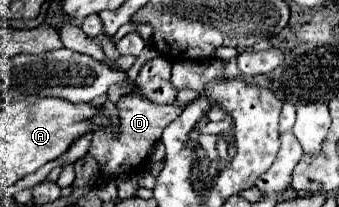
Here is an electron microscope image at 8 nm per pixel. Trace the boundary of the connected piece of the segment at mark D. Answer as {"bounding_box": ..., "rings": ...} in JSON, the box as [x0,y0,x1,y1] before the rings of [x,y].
{"bounding_box":[89,94,179,174],"rings":[[[130,94],[121,97],[116,104],[119,113],[119,126],[113,132],[111,128],[97,130],[93,134],[93,142],[89,152],[97,158],[101,164],[101,172],[105,174],[115,174],[119,168],[137,168],[145,162],[149,148],[161,138],[163,128],[171,124],[179,116],[179,106],[175,104],[153,104],[151,100],[143,98],[139,94]]]}

